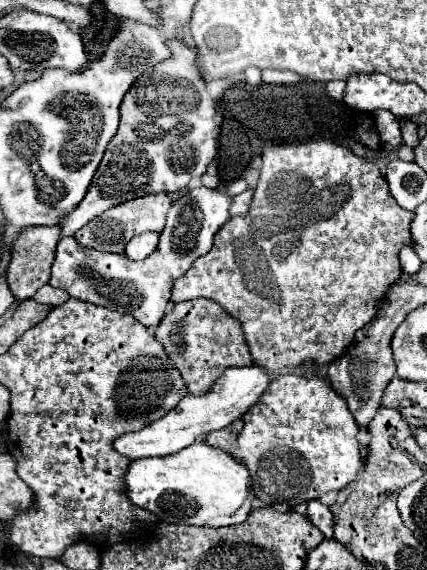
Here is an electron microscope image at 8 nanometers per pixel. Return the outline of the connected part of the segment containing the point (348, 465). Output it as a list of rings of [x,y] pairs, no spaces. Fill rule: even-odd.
[[[284,374],[278,380],[272,380],[266,388],[260,404],[250,408],[244,414],[244,428],[236,440],[236,448],[232,448],[234,458],[242,460],[250,470],[250,482],[256,498],[264,500],[268,506],[288,502],[292,506],[320,498],[330,490],[340,490],[350,484],[362,468],[360,462],[360,444],[356,440],[358,424],[350,410],[346,408],[346,400],[338,396],[332,386],[318,378],[304,378],[294,374]],[[302,458],[308,464],[308,472],[302,472]]]

